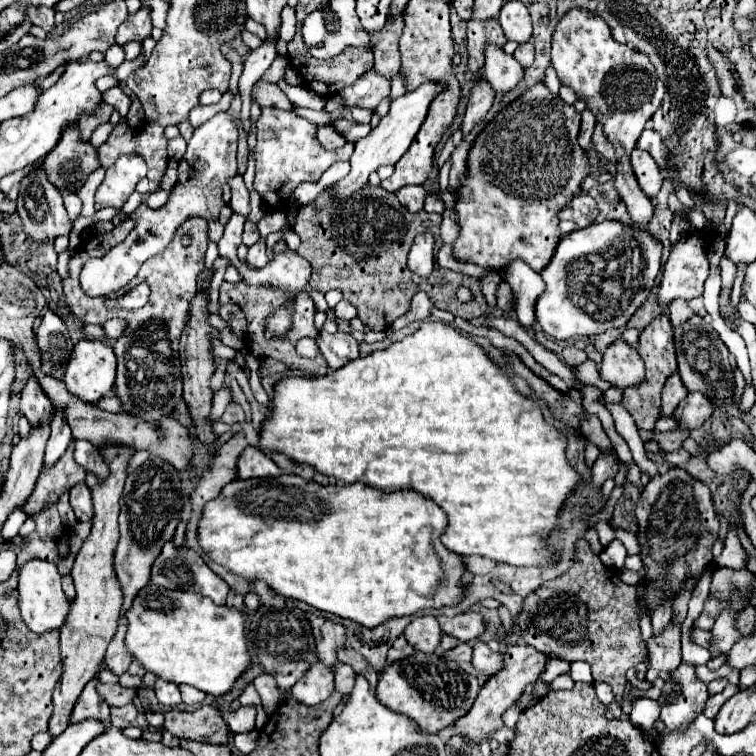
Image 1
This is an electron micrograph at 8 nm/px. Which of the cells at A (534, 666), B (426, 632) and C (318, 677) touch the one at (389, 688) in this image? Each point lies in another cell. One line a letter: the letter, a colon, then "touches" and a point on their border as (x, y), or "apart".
A: touches (470, 708)
B: touches (426, 652)
C: apart

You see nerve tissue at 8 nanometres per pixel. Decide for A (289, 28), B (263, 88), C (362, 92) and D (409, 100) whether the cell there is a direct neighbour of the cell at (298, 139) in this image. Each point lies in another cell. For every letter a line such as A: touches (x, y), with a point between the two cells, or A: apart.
A: apart
B: touches (277, 107)
C: apart
D: touches (352, 152)

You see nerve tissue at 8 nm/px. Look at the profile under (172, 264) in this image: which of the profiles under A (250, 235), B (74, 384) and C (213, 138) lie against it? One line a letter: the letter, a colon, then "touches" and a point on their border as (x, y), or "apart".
A: apart
B: touches (116, 368)
C: touches (99, 257)

